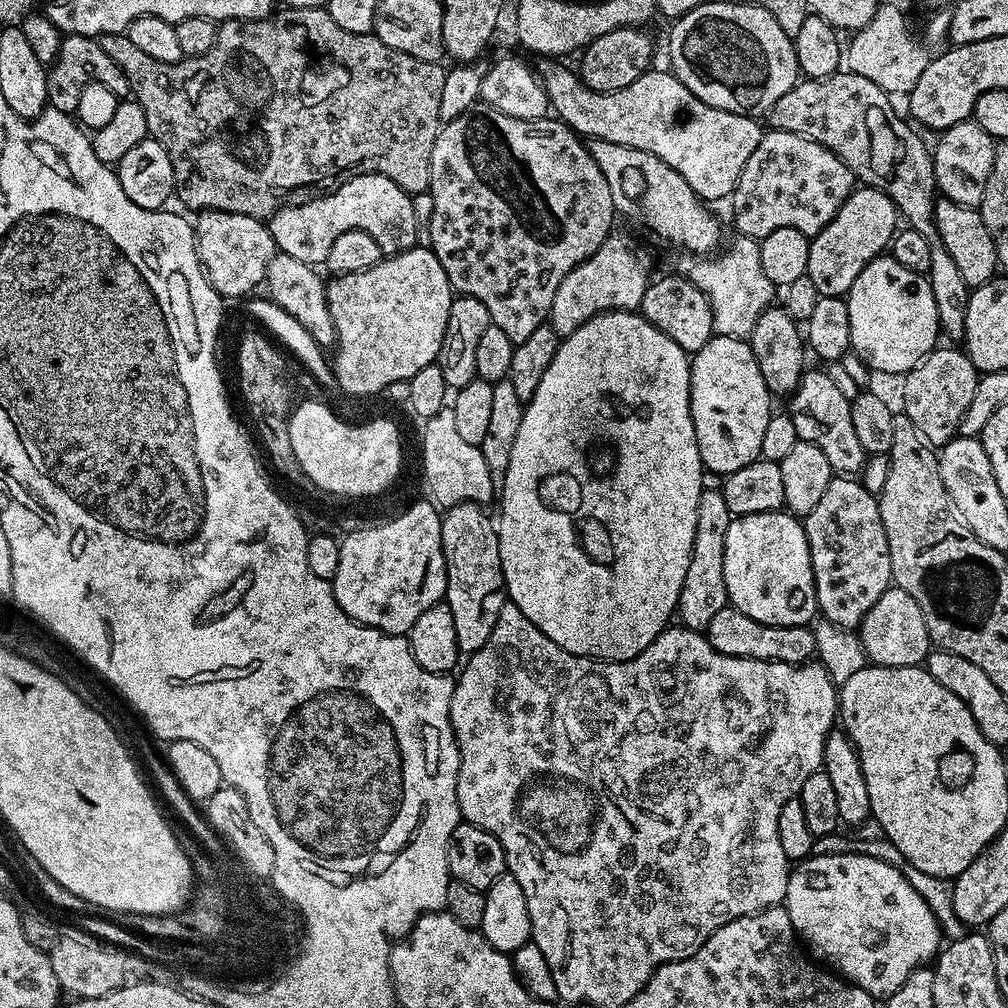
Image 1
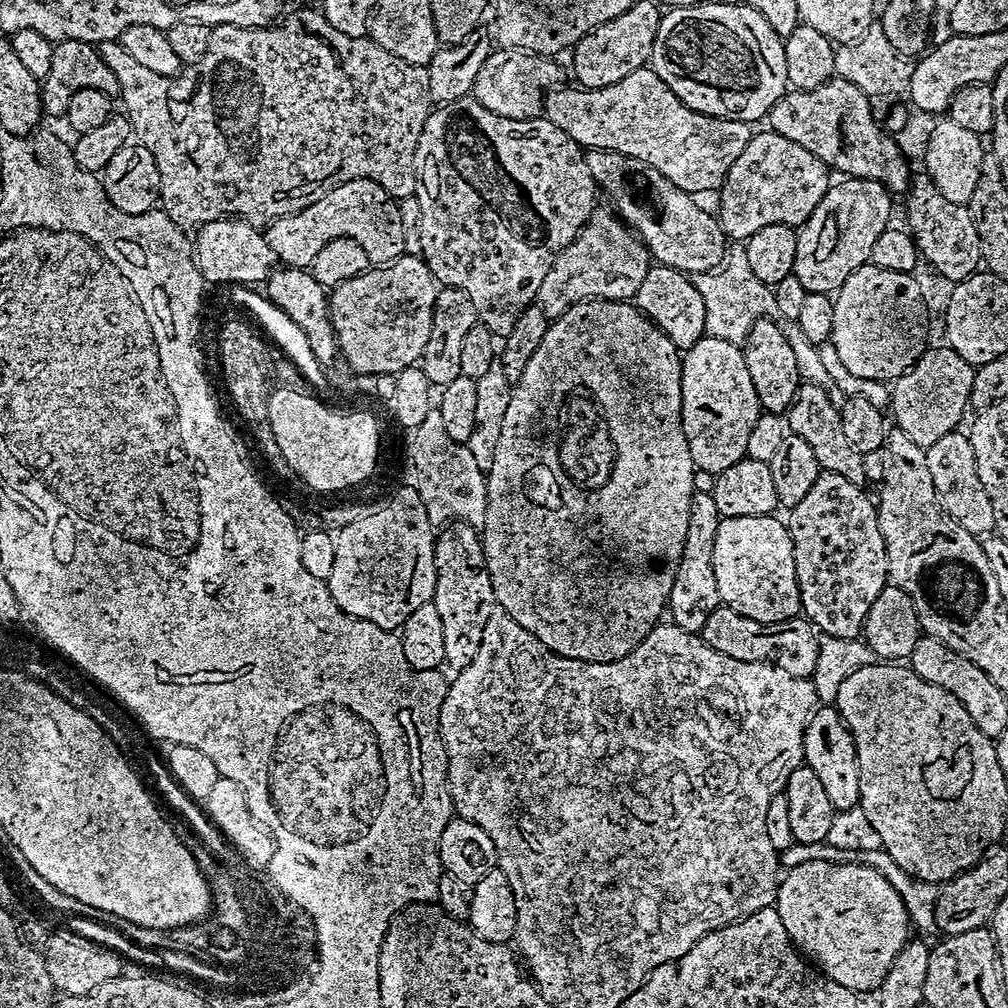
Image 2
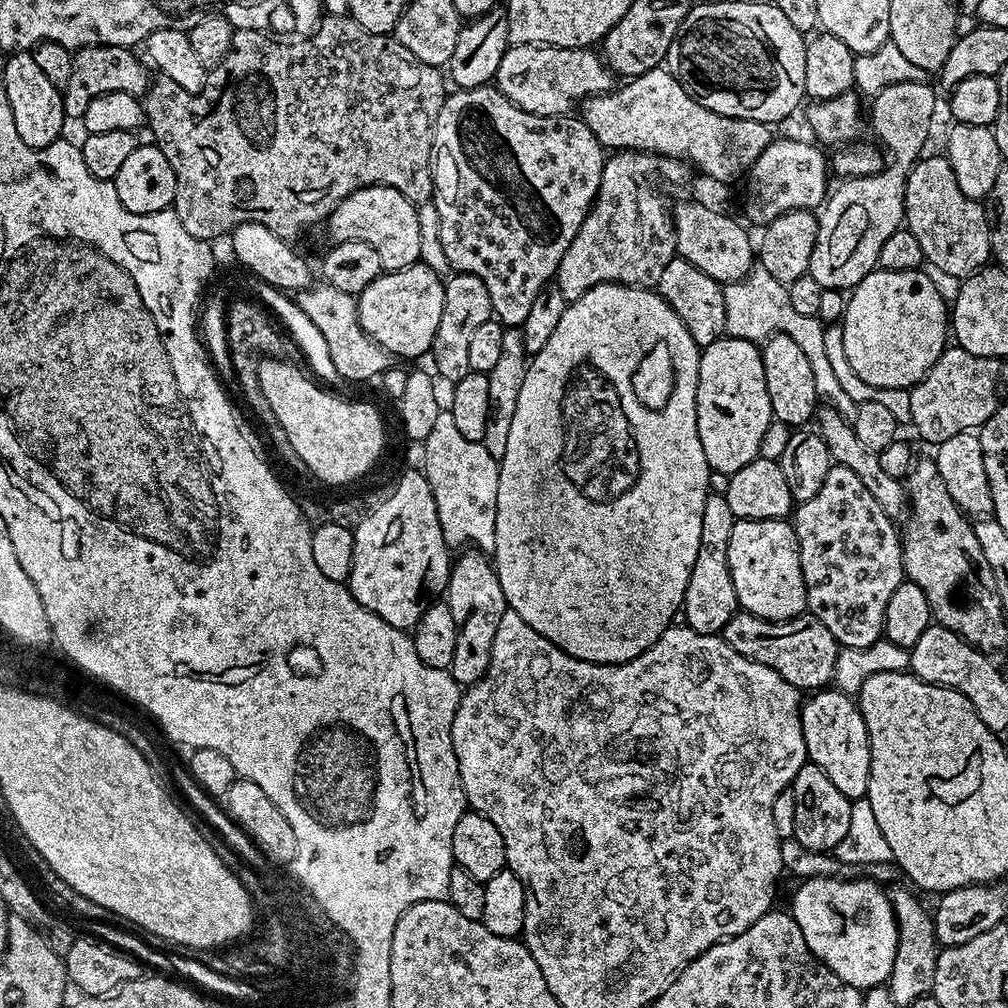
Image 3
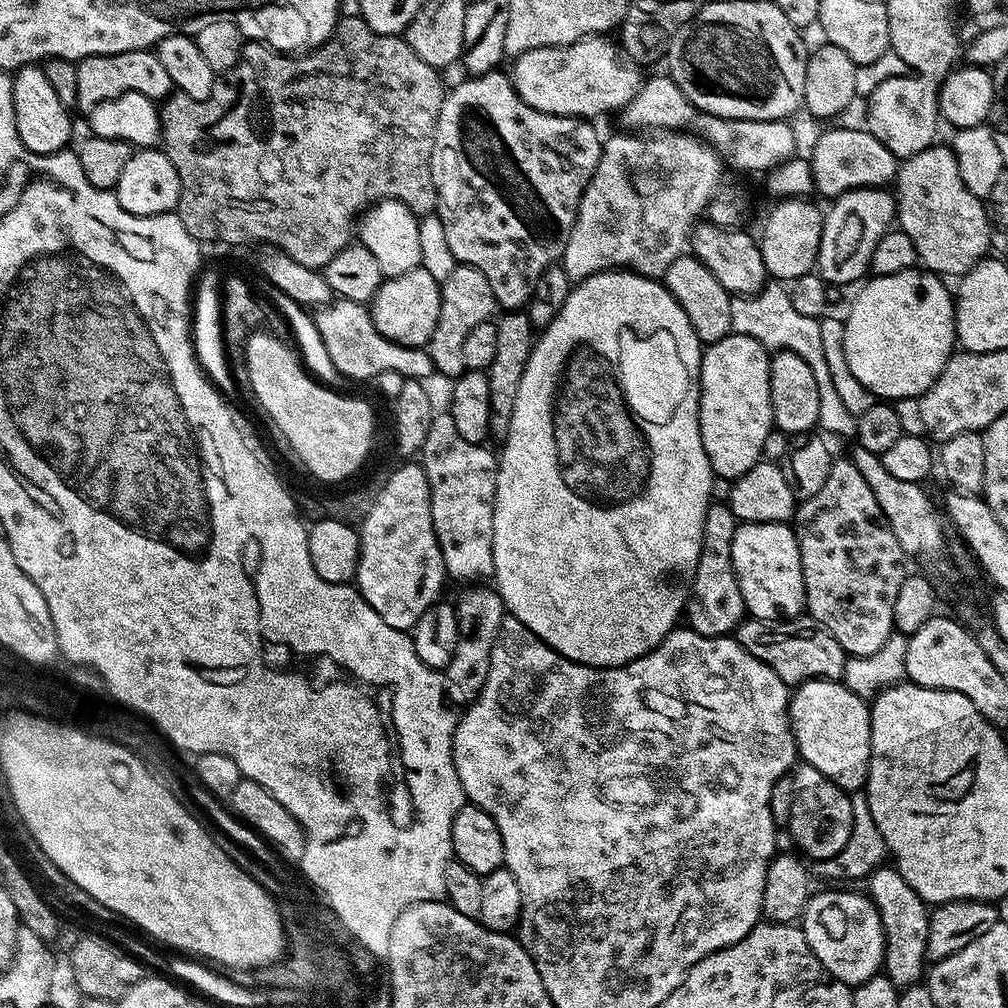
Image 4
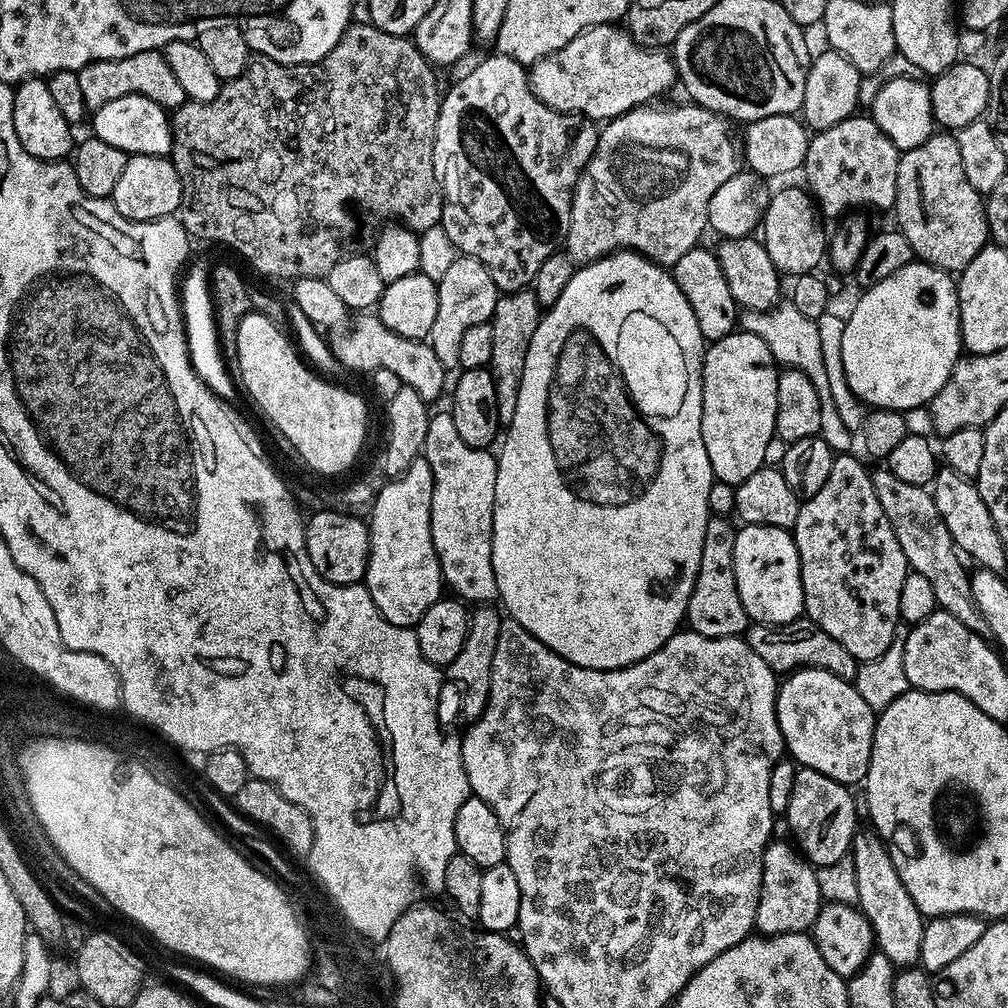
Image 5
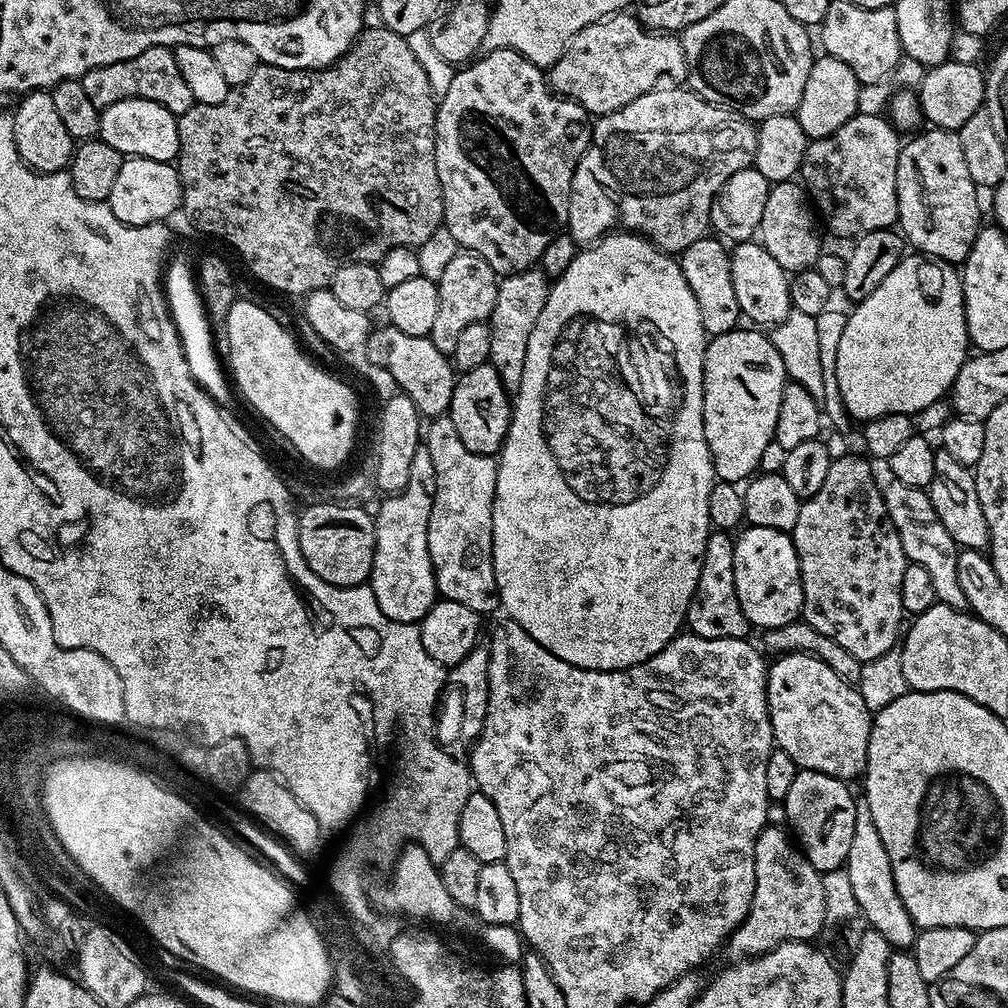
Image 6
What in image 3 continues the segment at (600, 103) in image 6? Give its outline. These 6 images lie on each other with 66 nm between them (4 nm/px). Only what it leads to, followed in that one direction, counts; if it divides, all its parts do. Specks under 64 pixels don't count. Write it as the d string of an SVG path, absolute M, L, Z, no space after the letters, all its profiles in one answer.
M512 44L502 54L494 77L494 86L514 106L539 116L571 113L581 102L601 92L613 91L614 73L604 63L601 53L587 48L555 48L545 44Z

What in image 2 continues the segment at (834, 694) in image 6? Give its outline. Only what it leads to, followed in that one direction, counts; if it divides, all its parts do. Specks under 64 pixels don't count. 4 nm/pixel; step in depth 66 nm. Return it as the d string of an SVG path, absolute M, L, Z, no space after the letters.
M822 706L808 728L807 747L810 749L810 772L821 778L836 809L846 812L862 800L862 757L858 741L845 717L835 707Z

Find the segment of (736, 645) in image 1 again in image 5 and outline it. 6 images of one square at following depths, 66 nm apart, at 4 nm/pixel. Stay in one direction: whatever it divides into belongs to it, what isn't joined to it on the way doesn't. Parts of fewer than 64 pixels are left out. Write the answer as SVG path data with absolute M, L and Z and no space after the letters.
M801 618L785 624L757 624L753 623L746 633L749 646L770 666L777 674L787 674L797 668L821 668L832 672L838 678L852 682L855 681L858 661L846 646L834 642L826 630L813 624L807 618Z

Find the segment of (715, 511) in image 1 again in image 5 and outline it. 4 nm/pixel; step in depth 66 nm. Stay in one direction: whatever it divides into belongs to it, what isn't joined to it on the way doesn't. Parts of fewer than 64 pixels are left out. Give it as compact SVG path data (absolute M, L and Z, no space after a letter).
M713 515L706 522L706 538L702 538L702 562L698 566L698 578L690 594L686 624L691 631L706 638L743 637L750 627L742 598L738 598L738 582L734 578L734 542L737 525Z

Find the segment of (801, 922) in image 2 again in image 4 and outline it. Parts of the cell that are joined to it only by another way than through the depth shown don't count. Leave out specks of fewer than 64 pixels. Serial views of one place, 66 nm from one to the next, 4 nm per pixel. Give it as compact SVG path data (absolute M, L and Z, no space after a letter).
M863 891L820 892L809 895L802 927L810 950L822 966L842 983L855 986L881 971L884 963L884 931L874 902Z

